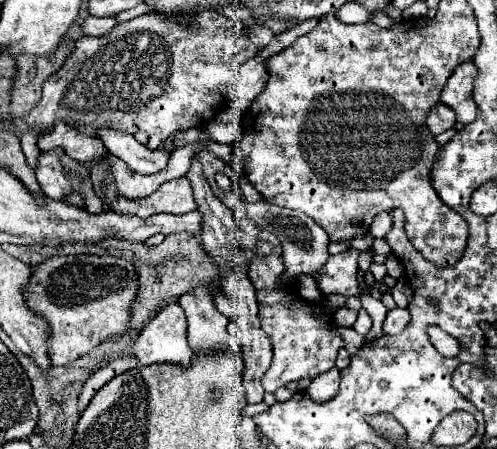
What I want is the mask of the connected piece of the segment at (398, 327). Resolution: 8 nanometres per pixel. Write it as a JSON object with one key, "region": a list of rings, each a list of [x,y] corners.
{"region":[[[393,308],[387,312],[387,318],[383,322],[385,334],[399,334],[409,324],[409,310],[407,308]]]}

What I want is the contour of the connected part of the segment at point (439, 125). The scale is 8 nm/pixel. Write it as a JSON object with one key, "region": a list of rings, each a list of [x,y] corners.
{"region":[[[443,102],[437,104],[437,108],[433,108],[433,112],[429,112],[427,116],[427,124],[429,124],[429,130],[437,136],[449,128],[453,128],[453,124],[457,122],[457,116],[453,114],[453,110],[449,106],[445,106]]]}

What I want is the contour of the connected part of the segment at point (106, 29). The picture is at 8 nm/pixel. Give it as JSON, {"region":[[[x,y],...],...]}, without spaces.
{"region":[[[89,16],[83,22],[83,32],[87,36],[105,36],[109,34],[119,22],[115,20],[115,16],[105,16],[105,18],[97,18],[97,16]]]}

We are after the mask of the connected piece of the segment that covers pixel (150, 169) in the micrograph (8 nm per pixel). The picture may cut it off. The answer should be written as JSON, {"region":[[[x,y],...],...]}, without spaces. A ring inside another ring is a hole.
{"region":[[[105,130],[101,132],[101,142],[105,148],[109,148],[109,154],[121,158],[133,172],[145,172],[155,174],[167,168],[167,162],[173,154],[173,150],[149,150],[147,146],[139,144],[131,134]]]}

